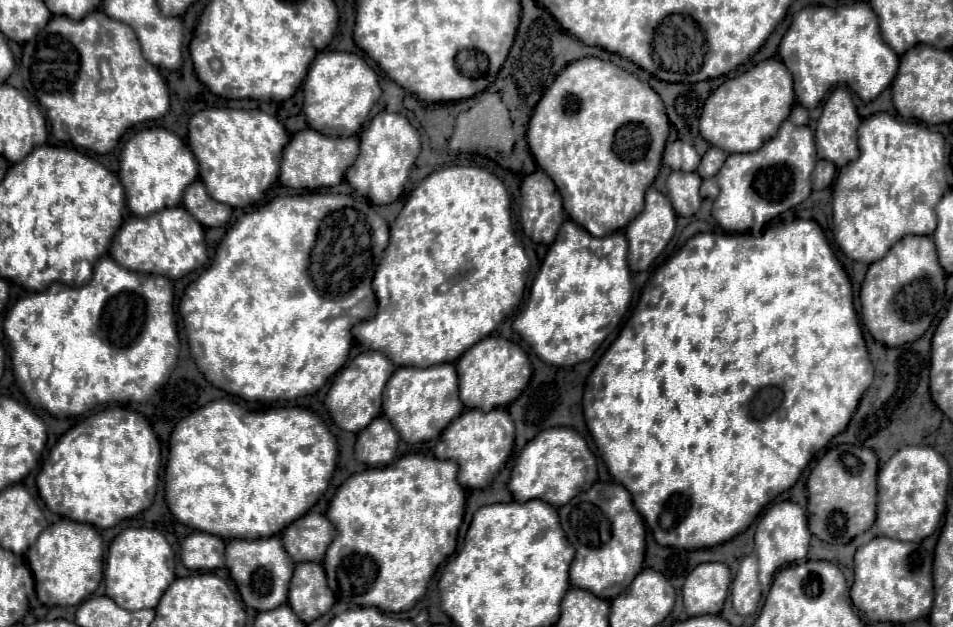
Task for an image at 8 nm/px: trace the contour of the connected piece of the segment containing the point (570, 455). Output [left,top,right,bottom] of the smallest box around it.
[507,428,597,506]

